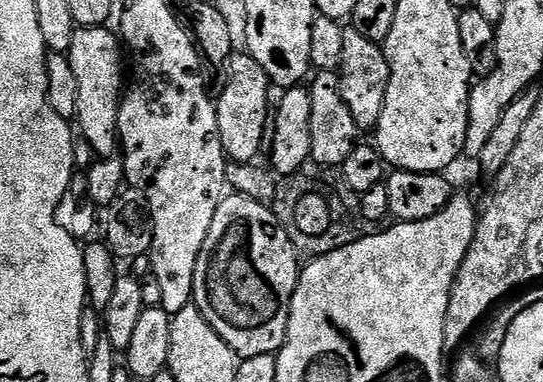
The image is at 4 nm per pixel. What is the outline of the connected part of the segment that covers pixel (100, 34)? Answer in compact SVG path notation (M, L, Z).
M104 25L74 29L67 57L75 74L77 113L75 126L98 159L112 159L118 153L117 106L123 93L123 47L118 35Z

